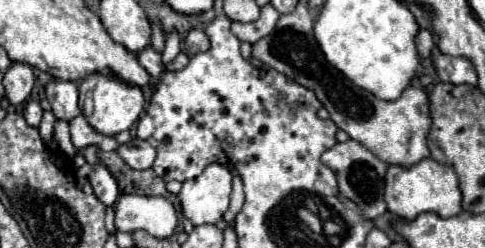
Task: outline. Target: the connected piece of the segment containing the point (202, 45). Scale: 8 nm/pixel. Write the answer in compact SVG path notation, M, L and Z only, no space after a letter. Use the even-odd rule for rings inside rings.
M199 28L189 30L187 36L185 36L185 52L189 56L193 56L193 54L199 54L199 52L207 52L207 50L209 50L207 34L203 30L199 30Z

